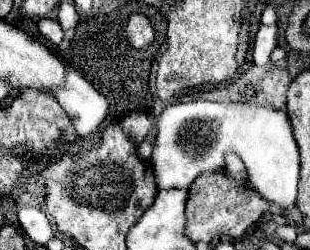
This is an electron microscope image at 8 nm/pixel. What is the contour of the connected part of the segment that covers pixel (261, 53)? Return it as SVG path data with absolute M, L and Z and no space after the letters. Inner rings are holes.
M262 25L260 31L256 33L256 39L254 39L254 51L252 51L252 57L254 57L254 63L264 67L270 63L270 53L278 47L278 41L276 41L276 25Z

